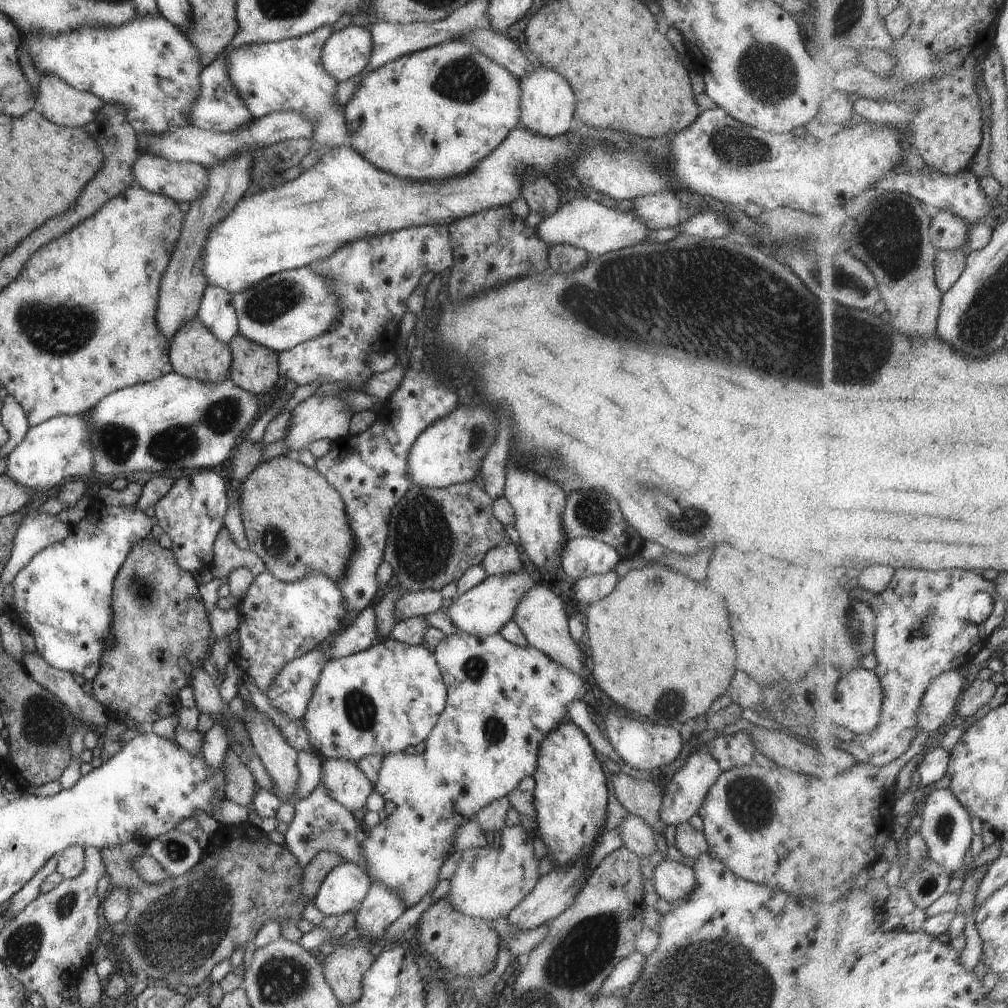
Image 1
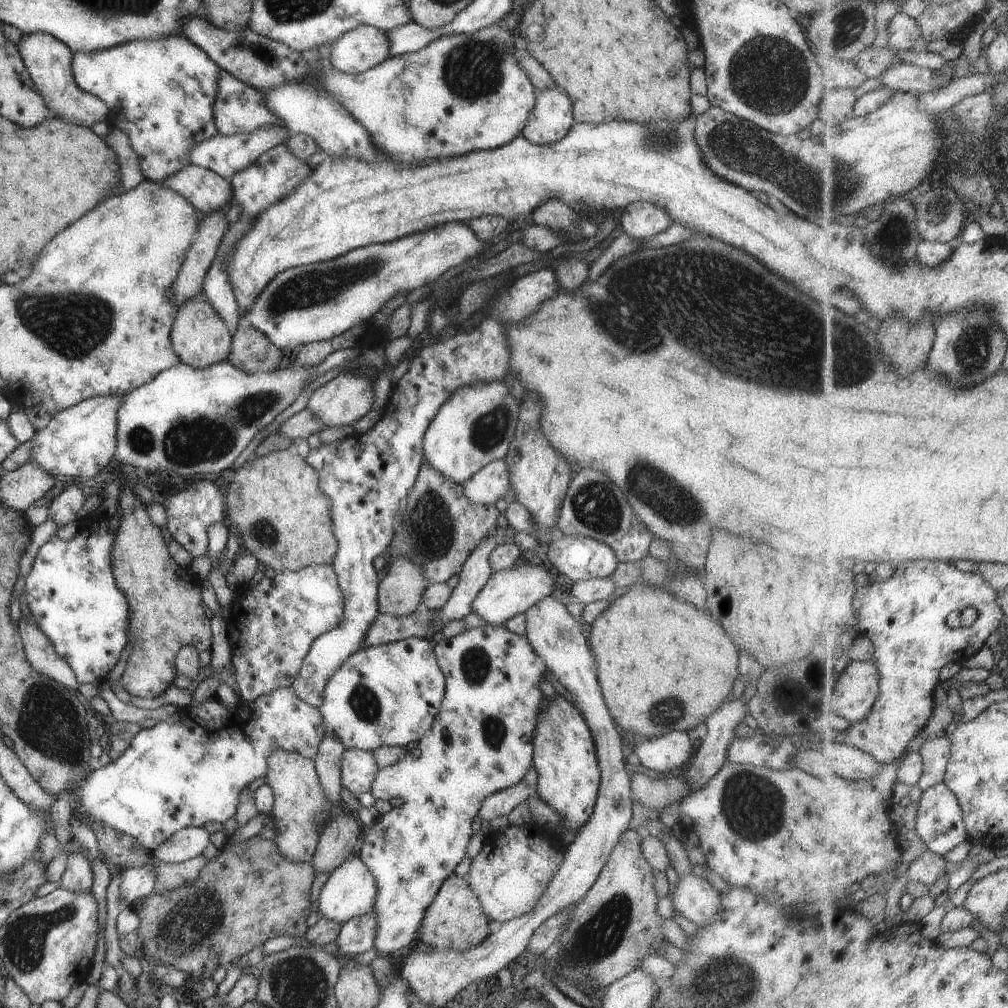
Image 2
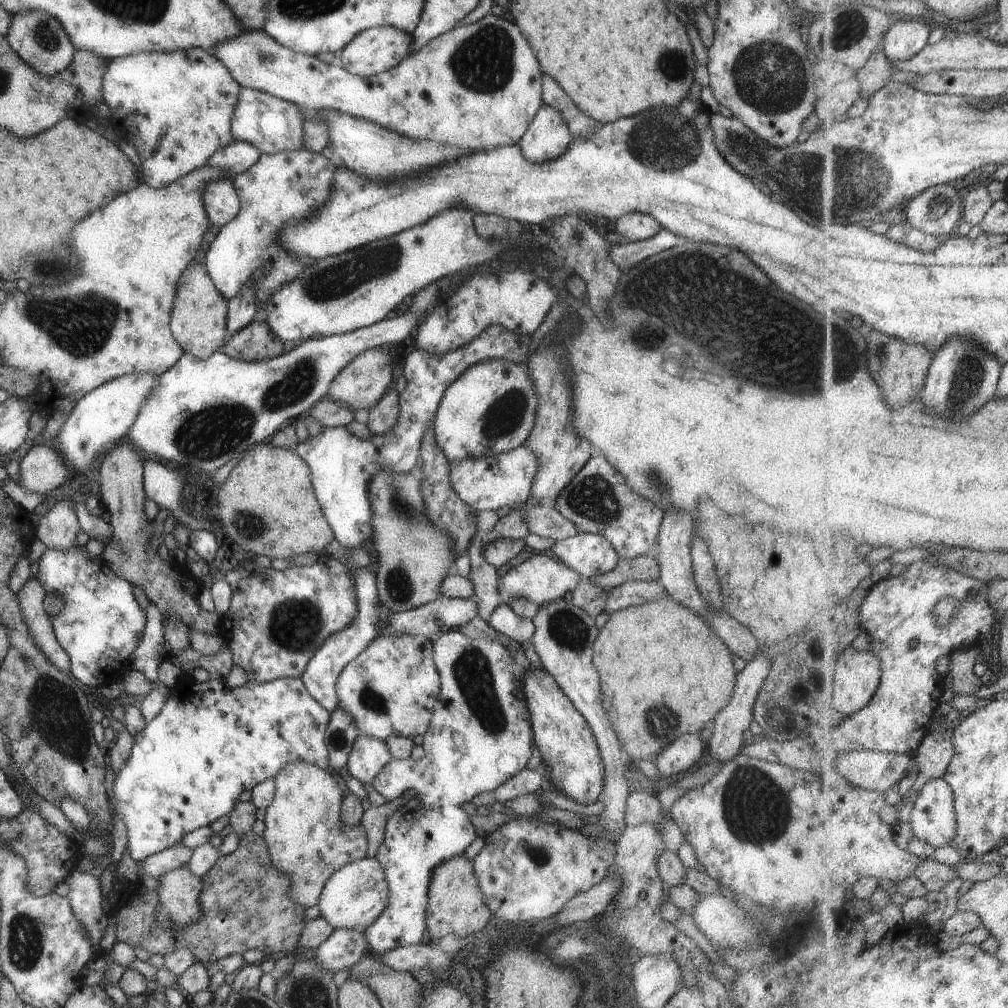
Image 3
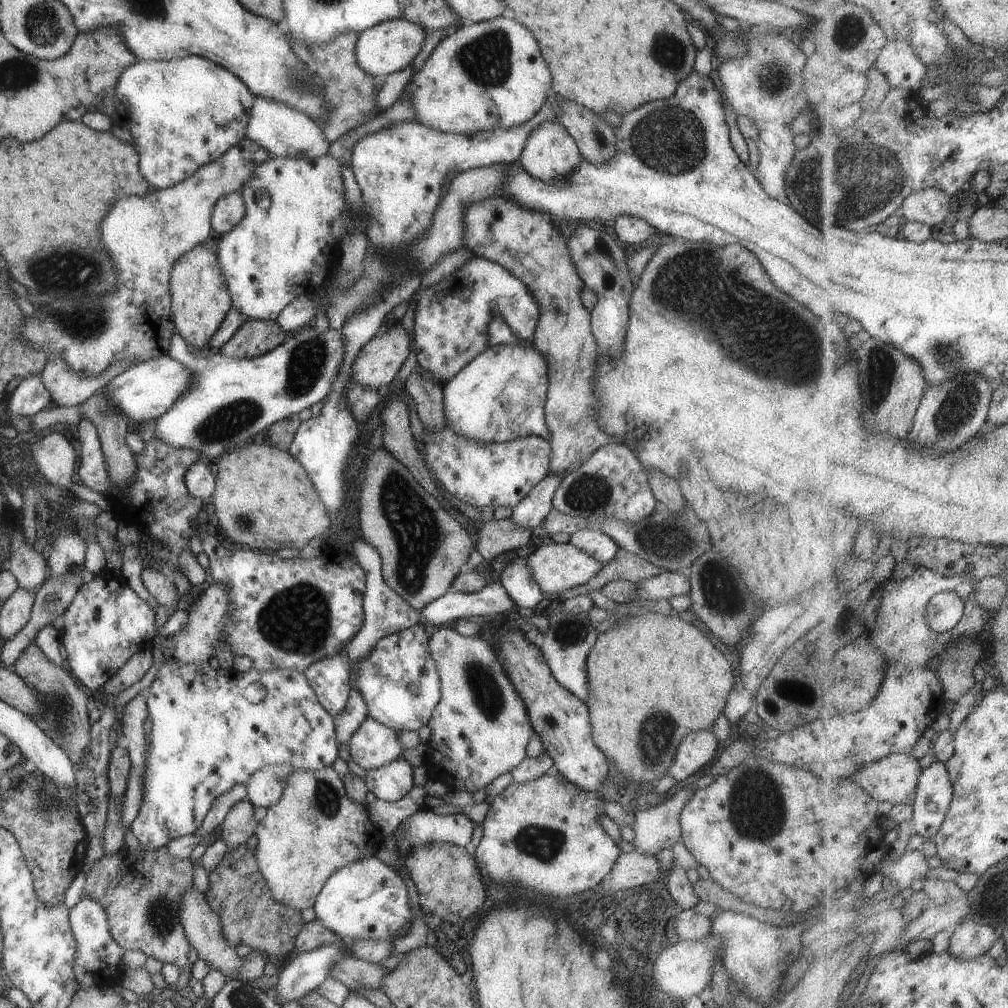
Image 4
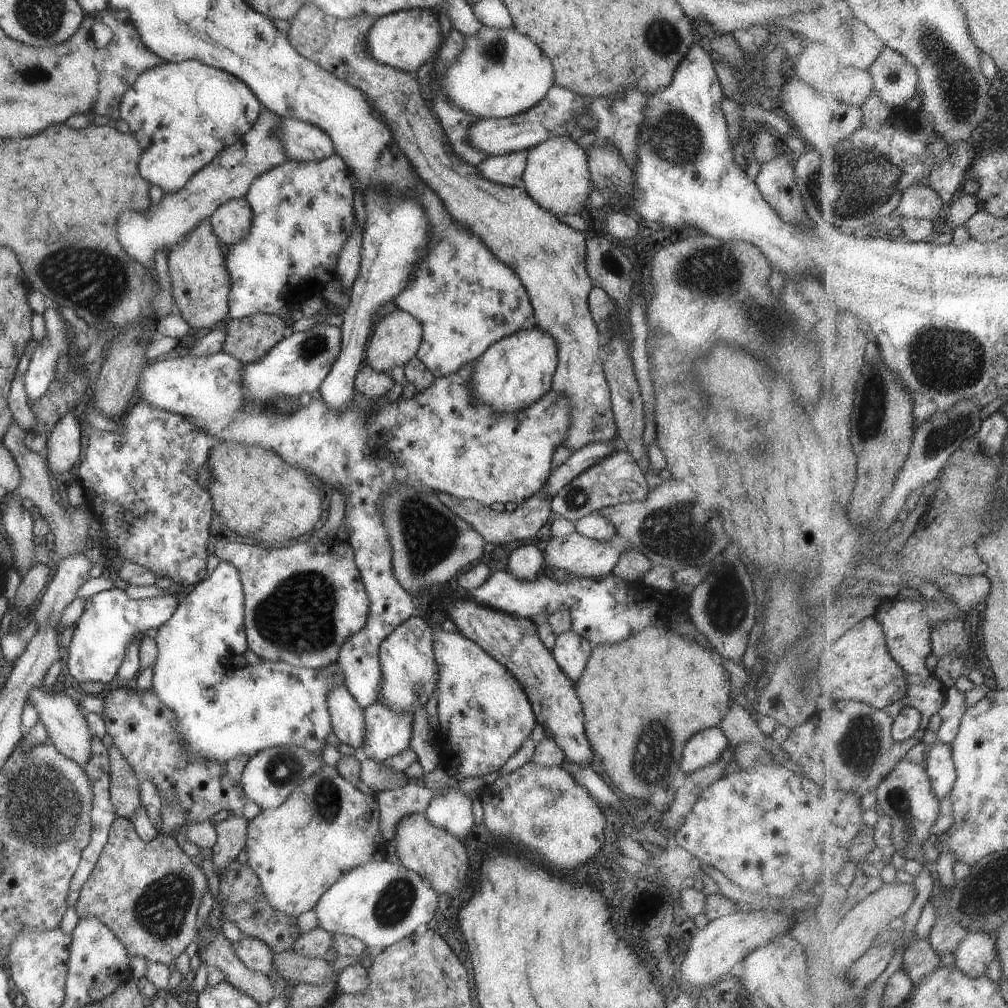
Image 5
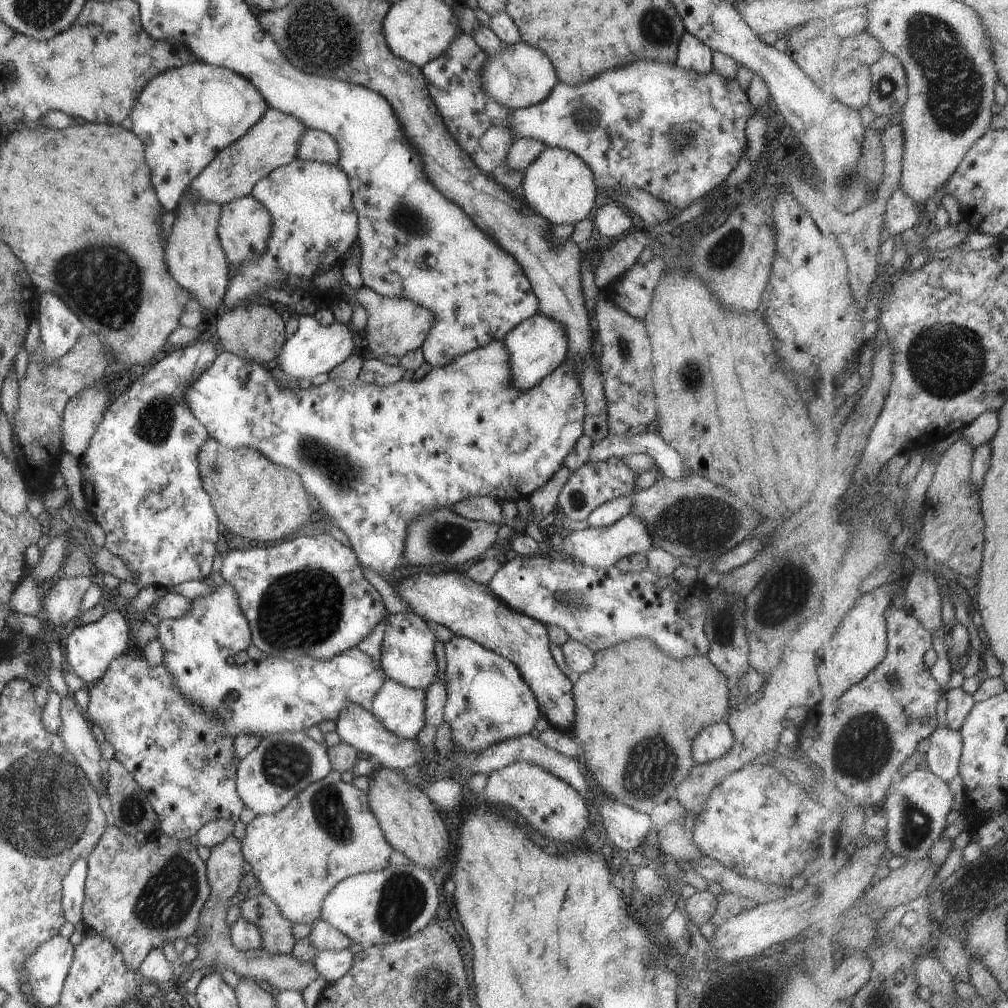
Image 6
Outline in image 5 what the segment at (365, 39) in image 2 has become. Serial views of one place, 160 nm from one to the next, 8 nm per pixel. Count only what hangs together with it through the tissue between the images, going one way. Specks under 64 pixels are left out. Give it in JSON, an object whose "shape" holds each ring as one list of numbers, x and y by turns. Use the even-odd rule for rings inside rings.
{"shape":[[420,8,377,17,366,34,366,49,374,61,412,74,436,54,441,42,437,13]]}

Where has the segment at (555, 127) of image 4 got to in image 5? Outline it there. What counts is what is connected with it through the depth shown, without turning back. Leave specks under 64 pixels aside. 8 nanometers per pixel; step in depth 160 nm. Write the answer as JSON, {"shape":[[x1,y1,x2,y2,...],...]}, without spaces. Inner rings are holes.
{"shape":[[549,137,528,149,526,165,521,175,525,192,542,208,555,216,584,214,588,194,592,189,586,152,569,137]]}

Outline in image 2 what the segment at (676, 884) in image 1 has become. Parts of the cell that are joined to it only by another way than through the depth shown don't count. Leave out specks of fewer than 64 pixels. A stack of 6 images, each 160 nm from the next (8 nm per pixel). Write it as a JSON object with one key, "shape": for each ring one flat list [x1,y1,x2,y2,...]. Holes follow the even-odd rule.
{"shape":[[692,873,687,875,679,875,679,882,677,882,677,888,675,888,675,892,673,892,673,897,669,896,668,898,673,902,674,913,683,916,689,922,693,922,697,927,702,927,703,925,708,925,714,921,716,917,717,911,720,908,720,894,711,884,709,884,705,879,702,879]]}

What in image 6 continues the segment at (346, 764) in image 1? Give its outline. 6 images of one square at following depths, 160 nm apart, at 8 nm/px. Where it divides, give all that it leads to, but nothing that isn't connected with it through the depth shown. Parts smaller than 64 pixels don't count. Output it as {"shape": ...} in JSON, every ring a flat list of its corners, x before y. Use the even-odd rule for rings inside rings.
{"shape":[[387,679,373,697,370,713,396,737,415,738,424,724,424,689,409,688]]}

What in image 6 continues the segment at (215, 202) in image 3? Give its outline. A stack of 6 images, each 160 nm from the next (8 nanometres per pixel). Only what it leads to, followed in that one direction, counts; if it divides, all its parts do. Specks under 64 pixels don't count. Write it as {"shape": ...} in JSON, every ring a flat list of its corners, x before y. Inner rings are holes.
{"shape":[[250,194,220,205,217,219,217,236,229,266,237,270,240,263,252,261,265,250,265,243,272,228,268,210]]}

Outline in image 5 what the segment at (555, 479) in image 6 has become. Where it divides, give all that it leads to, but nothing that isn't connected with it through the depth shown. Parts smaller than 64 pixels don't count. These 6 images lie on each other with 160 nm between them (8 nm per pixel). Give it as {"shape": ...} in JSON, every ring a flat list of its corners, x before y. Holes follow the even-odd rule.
{"shape":[[541,487,537,492,534,492,529,498,520,502,511,512,497,512,489,509,488,506,483,506,480,502,471,499,460,499,451,495,436,493,435,496,442,502,453,514,461,517,465,522,468,522,483,538,486,543,493,542,495,546,505,544,516,540,521,543,526,538,533,538,535,532,547,522,550,509,551,497,546,497,544,488]]}

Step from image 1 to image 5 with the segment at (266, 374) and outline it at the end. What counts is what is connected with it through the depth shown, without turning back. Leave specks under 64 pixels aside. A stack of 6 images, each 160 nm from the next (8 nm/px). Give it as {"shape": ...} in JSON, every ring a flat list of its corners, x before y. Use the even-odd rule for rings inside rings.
{"shape":[[255,313,230,319,225,327,222,351,234,356,242,364,263,358,287,332,280,314]]}

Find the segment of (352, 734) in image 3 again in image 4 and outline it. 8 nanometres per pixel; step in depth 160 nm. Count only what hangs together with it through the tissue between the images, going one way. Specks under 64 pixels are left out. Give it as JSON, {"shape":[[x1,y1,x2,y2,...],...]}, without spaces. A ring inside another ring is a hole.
{"shape":[[353,686,348,692,345,708,333,717,338,744,347,744,354,730,364,721,368,708,361,693]]}

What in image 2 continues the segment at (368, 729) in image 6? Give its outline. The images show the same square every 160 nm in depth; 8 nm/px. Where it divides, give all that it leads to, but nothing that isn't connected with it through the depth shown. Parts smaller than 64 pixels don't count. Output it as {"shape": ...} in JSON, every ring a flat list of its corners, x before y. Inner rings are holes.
{"shape":[[483,317,469,332,459,332,447,340,426,344,408,363,409,367,405,374,398,380,392,381,387,401,382,407,382,417,367,432,360,435,351,433,341,440,322,443,314,449,309,449,304,456,305,462,318,474,319,490,330,500,331,532,337,541,331,565,343,597,342,619,337,626,320,634,312,642,290,684,297,698,313,708,321,706,322,692,328,678,342,662,361,649,370,622,379,614,376,595,377,571,373,569,372,562,377,555,387,550,393,538,397,513,413,486,420,464,424,460,421,439,425,429,441,404,457,387,481,381,491,382,503,378,509,372,509,350,505,344,505,328,497,324,493,318]]}

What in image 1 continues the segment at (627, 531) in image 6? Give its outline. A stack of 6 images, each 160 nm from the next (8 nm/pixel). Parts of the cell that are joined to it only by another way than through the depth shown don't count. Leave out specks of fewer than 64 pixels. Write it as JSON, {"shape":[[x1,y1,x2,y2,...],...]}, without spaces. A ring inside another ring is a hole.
{"shape":[[524,570,502,575,487,575,479,584,460,594,446,608,451,622,459,633,482,637,492,635,513,616,521,597,534,585,533,579]]}

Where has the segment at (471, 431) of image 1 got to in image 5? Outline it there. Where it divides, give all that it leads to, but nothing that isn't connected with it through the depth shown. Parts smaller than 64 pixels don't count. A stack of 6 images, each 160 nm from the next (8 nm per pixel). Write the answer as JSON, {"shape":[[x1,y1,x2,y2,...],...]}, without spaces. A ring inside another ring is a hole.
{"shape":[[537,326,514,332,490,344,473,362,470,393,496,413,520,412,550,389,557,361,556,342,550,334]]}

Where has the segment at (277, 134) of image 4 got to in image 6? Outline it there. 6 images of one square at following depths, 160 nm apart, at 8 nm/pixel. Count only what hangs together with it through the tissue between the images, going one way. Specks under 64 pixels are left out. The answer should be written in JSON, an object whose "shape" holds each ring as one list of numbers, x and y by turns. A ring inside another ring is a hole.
{"shape":[[305,129,301,135,296,158,302,161,317,161,337,165,340,150,335,139,317,129]]}

